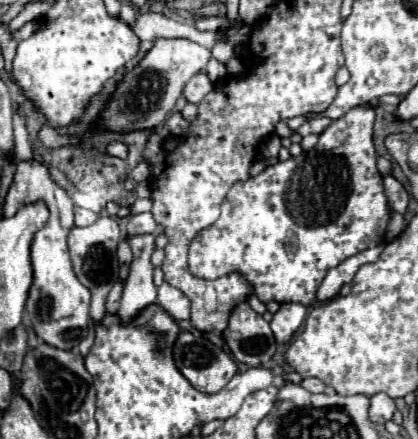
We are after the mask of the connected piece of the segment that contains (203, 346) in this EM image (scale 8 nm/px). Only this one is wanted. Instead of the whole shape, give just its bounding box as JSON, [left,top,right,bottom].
[172,332,236,394]

